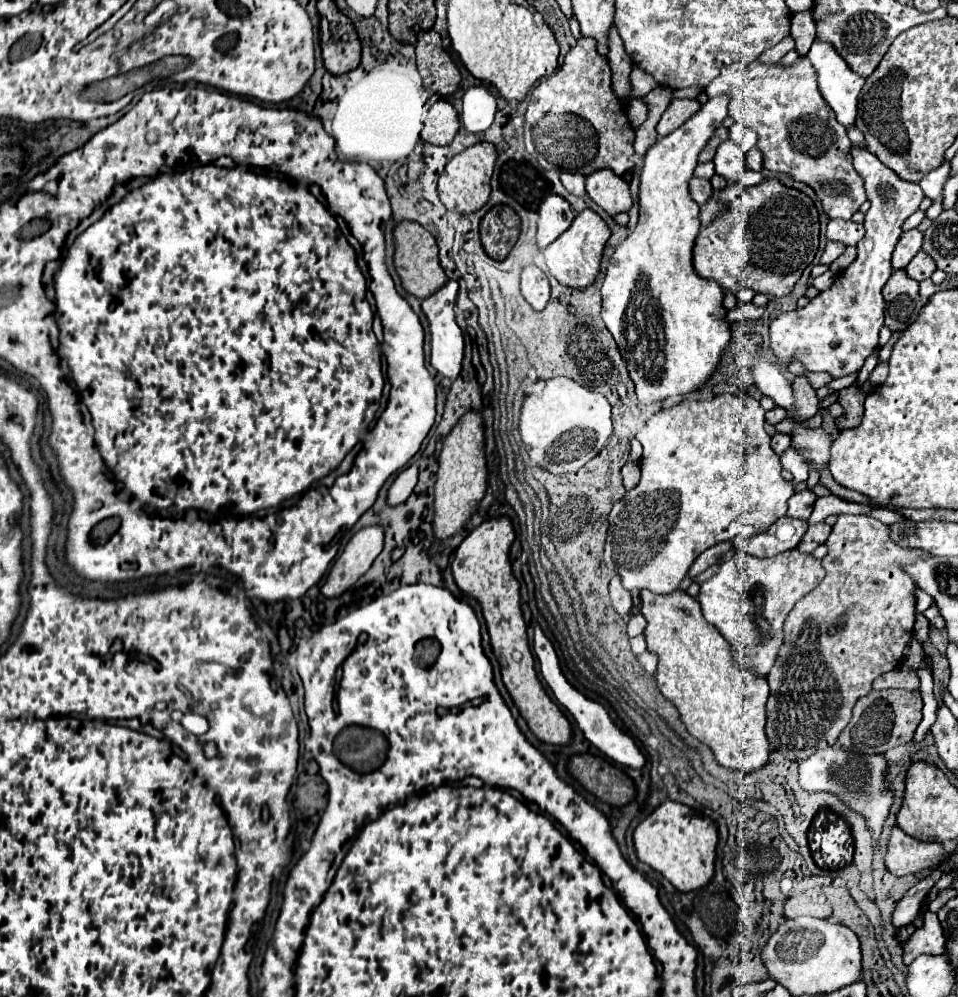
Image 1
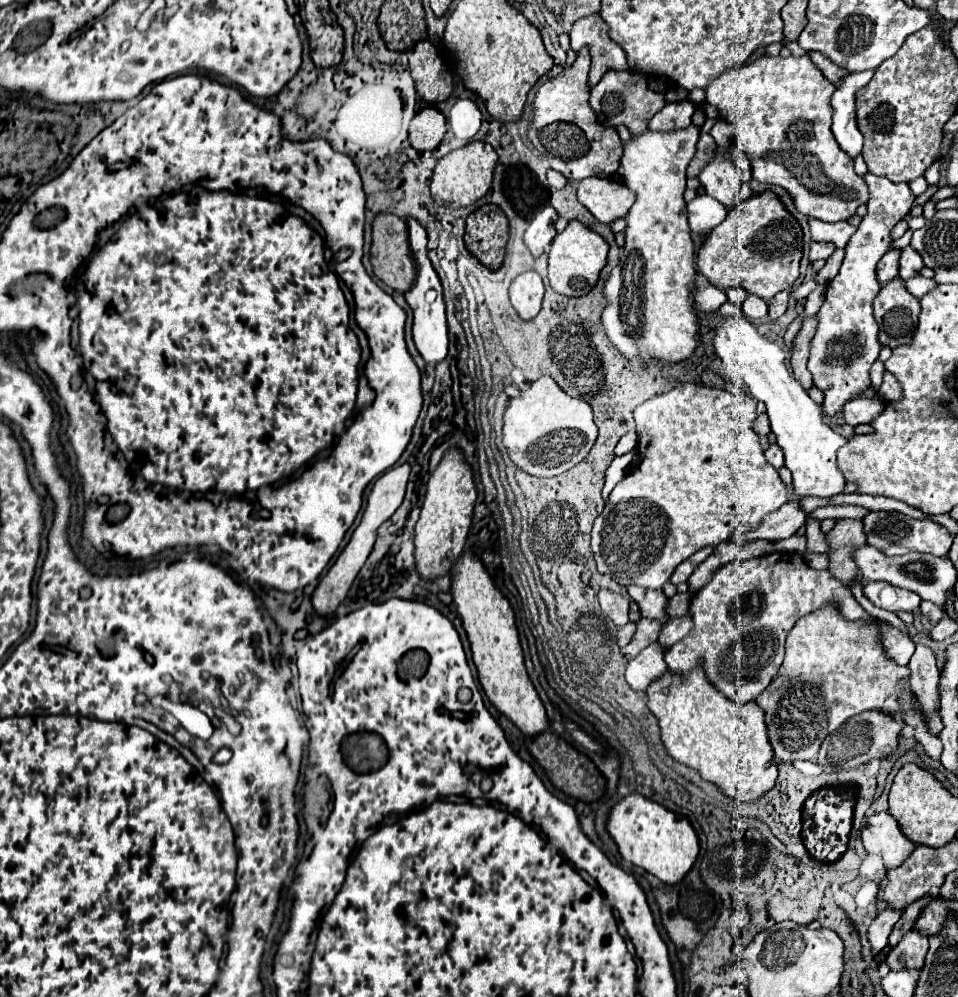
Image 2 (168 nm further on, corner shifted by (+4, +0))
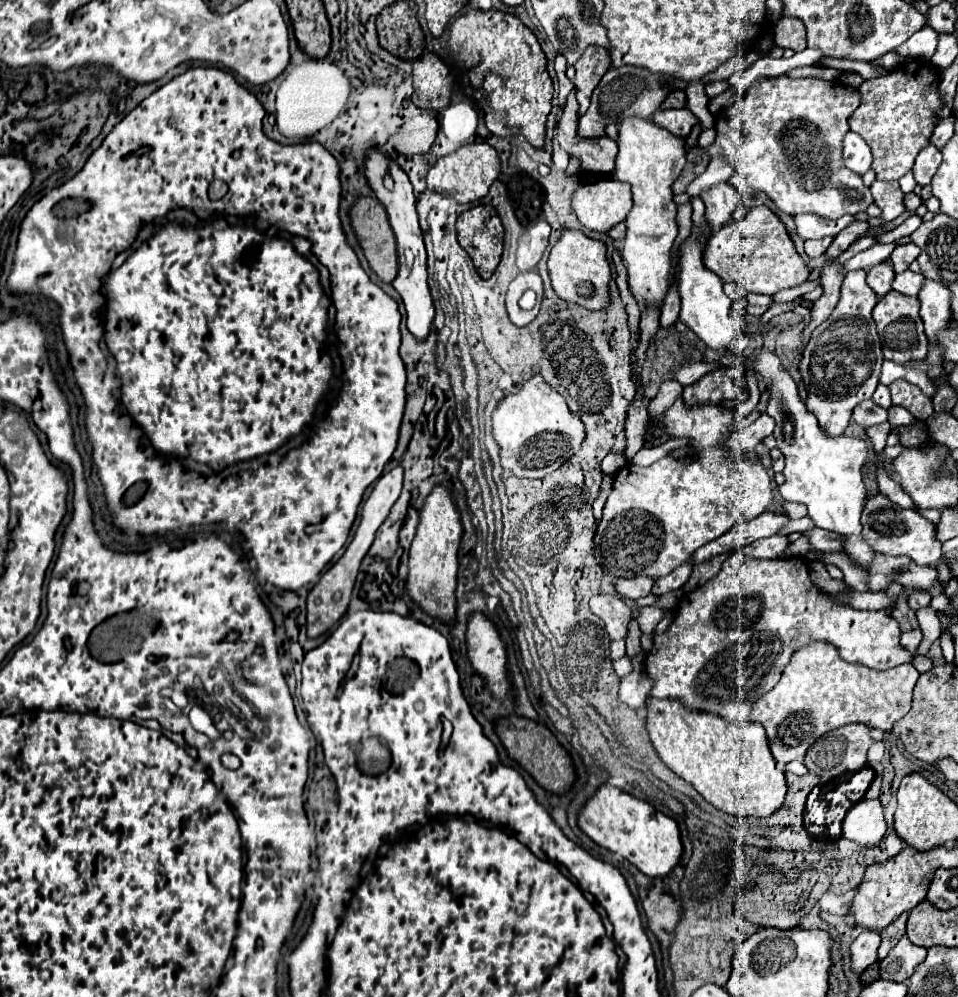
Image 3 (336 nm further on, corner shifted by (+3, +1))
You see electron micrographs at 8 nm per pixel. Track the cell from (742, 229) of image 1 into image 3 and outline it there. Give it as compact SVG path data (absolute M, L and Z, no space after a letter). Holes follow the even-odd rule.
M767 205L753 207L743 221L731 219L717 233L713 233L703 249L703 263L721 281L733 281L747 293L763 295L775 295L781 289L805 283L811 273L795 251L785 225Z

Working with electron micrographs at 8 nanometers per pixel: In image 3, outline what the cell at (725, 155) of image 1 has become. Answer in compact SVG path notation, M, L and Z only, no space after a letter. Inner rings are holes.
M721 181L719 185L713 185L711 189L703 191L701 199L707 209L705 217L711 223L713 231L725 225L731 219L731 213L735 211L735 207L741 203L739 191L729 181Z

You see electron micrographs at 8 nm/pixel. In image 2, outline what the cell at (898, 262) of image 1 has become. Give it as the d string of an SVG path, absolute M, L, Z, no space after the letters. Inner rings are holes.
M888 250L880 258L880 262L876 266L876 278L882 286L898 276L898 258L900 258L900 250Z

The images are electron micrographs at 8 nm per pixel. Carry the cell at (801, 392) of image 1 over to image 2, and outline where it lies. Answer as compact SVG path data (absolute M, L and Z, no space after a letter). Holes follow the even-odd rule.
M816 316L804 318L802 328L796 334L796 338L792 342L792 348L790 348L790 356L792 356L790 364L792 364L792 370L794 370L794 378L806 390L812 388L812 378L810 378L808 368L806 368L806 362L808 362L808 350L810 350L810 342L812 342L814 332L816 332Z

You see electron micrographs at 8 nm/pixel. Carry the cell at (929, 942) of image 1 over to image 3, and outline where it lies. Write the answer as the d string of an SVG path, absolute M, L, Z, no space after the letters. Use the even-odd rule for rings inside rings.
M901 937L901 941L891 949L891 953L881 961L879 973L881 979L891 979L891 981L905 981L909 979L917 965L925 959L927 949L917 947L909 941L909 937Z

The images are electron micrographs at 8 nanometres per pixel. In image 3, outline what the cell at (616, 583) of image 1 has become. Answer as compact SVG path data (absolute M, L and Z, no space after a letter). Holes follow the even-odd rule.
M595 595L589 601L589 607L605 623L605 629L611 639L621 639L627 635L627 623L631 619L631 609L617 595Z

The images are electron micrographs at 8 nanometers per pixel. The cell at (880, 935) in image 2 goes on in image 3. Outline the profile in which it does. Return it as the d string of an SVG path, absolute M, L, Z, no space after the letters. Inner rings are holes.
M863 929L859 937L851 945L851 961L853 961L853 971L861 973L865 971L871 963L877 961L877 949L881 943L881 933L873 929Z

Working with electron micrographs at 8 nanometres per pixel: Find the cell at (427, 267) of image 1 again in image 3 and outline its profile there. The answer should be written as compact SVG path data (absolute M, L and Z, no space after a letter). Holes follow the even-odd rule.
M359 197L351 209L351 221L371 269L381 281L391 283L399 271L399 257L385 207L373 197Z

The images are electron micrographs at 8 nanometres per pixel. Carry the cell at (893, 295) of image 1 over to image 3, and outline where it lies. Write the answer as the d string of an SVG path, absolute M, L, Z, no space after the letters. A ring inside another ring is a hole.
M891 291L889 295L881 297L879 303L875 305L873 319L877 323L885 359L891 359L895 363L903 363L909 359L925 359L929 343L927 343L927 337L923 331L923 321L919 317L919 299L917 297L907 297L897 291Z

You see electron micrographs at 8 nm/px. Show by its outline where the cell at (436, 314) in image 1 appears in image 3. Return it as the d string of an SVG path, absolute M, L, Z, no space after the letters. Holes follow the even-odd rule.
M377 151L369 153L365 171L369 177L369 185L373 185L377 199L385 205L385 209L389 213L389 221L391 221L391 227L397 237L399 273L391 285L395 287L395 291L401 295L401 299L405 303L407 327L409 327L411 335L415 335L419 341L425 341L433 327L435 305L433 305L433 297L431 297L429 281L427 281L427 251L425 251L423 231L419 227L419 217L417 217L417 209L415 209L413 187L409 183L409 177L405 175L405 171L393 159L387 159L383 153L377 153Z

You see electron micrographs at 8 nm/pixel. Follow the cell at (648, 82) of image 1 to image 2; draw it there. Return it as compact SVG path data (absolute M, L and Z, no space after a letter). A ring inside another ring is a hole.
M600 14L580 18L570 32L570 48L580 52L582 48L590 50L592 68L590 68L590 88L600 82L606 70L628 70L626 54L616 46L608 36L608 24Z

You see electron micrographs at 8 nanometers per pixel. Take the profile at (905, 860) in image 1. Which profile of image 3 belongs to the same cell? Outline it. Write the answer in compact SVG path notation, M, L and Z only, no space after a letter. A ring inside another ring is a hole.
M863 799L857 805L849 809L849 813L843 819L843 837L855 841L859 847L877 847L887 835L887 821L881 809L879 799Z

